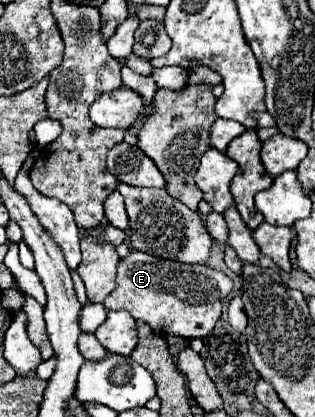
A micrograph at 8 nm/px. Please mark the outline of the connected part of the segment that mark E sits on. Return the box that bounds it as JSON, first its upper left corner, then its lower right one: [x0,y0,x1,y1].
[105,250,233,338]

